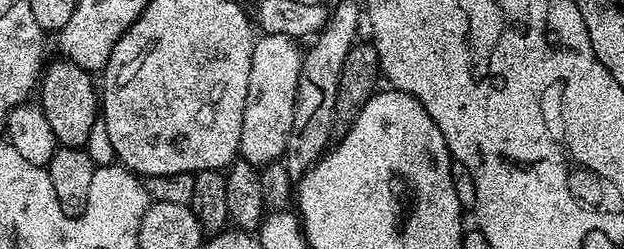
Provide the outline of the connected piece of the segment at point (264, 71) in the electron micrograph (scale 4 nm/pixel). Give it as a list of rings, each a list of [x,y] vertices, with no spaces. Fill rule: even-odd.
[[[285,35],[256,38],[253,65],[249,69],[249,97],[245,97],[245,117],[241,121],[239,155],[262,169],[284,158],[287,135],[293,129],[297,85],[303,68],[300,44]]]

